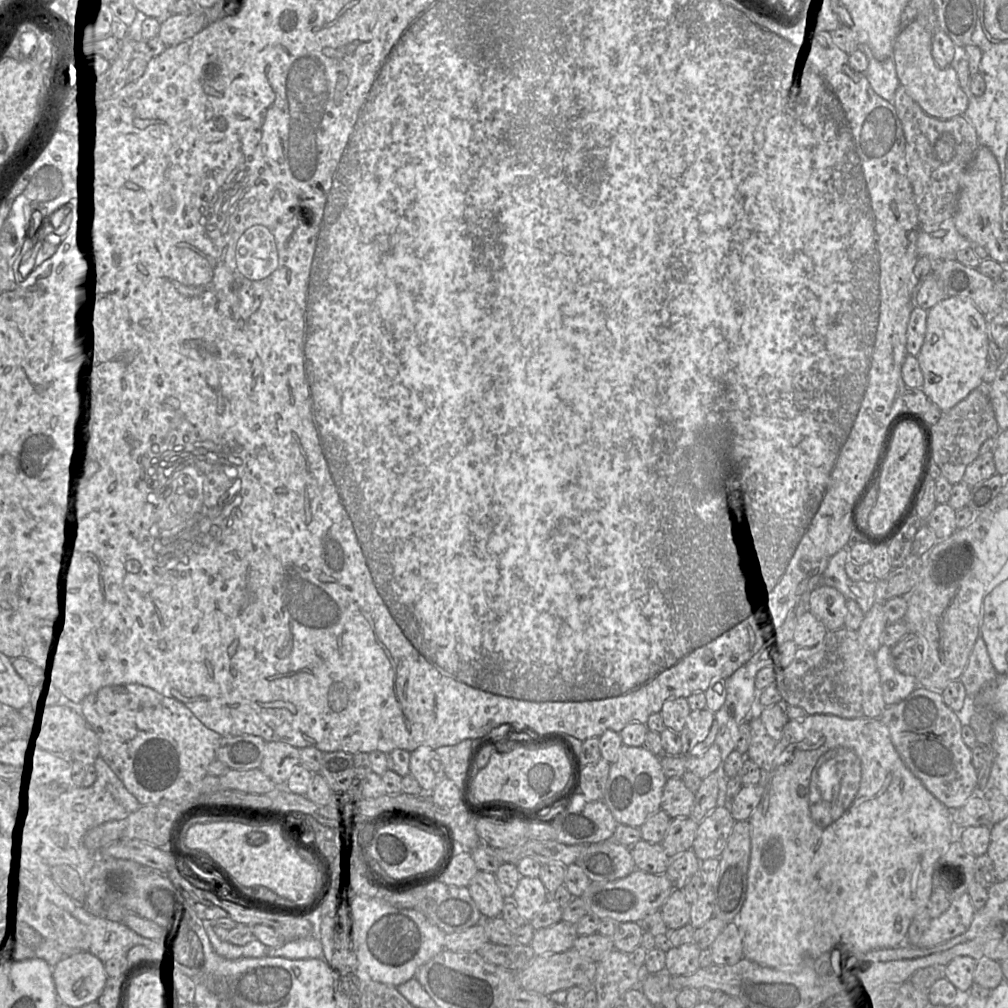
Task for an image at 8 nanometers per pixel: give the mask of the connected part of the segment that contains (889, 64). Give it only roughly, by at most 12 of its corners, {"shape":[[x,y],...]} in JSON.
{"shape":[[858,44],[869,61],[865,77],[883,99],[893,102],[900,82],[892,57],[878,60]]}

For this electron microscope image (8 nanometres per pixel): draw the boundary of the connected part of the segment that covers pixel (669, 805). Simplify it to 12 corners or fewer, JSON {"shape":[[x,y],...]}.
{"shape":[[681,778],[667,779],[661,810],[690,817],[695,793]]}

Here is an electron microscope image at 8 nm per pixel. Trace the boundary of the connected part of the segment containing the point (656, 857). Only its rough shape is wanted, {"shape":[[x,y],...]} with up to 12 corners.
{"shape":[[640,840],[630,852],[636,869],[666,874],[672,860],[661,844]]}

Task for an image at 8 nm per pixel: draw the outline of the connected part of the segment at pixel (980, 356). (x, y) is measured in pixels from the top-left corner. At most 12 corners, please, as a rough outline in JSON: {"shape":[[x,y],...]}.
{"shape":[[968,298],[927,310],[922,391],[947,411],[983,382],[988,317]]}

